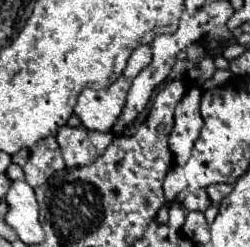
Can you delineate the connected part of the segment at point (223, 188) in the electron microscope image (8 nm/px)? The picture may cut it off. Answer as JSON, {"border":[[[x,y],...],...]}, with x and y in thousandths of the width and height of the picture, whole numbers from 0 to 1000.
{"border":[[[852,745],[852,753],[828,753],[828,794],[836,794],[836,818],[844,826],[884,826],[884,810],[900,794],[916,794],[924,777],[924,753],[916,745]]]}

